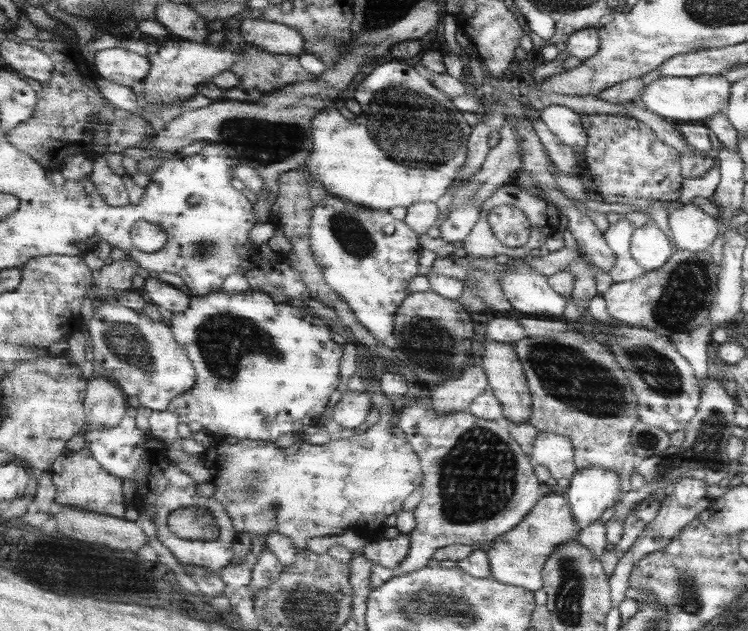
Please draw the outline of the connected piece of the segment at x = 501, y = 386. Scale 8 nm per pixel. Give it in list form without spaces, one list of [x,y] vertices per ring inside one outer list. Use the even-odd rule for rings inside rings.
[[[487,339],[483,342],[483,356],[479,358],[486,376],[486,386],[501,403],[503,418],[515,423],[527,422],[527,417],[531,415],[531,398],[521,363],[511,344],[497,343],[497,341]]]

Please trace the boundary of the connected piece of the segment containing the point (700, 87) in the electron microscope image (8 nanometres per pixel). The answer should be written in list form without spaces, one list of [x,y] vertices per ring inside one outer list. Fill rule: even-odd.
[[[701,75],[691,78],[659,76],[655,81],[643,87],[643,93],[637,103],[653,114],[663,116],[668,122],[692,122],[692,120],[707,120],[717,113],[724,112],[729,100],[730,84],[721,75]]]

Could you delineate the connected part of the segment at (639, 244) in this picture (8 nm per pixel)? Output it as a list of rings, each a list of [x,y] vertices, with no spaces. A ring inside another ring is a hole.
[[[649,221],[632,230],[628,250],[633,261],[643,270],[649,271],[667,262],[673,246],[656,225]]]

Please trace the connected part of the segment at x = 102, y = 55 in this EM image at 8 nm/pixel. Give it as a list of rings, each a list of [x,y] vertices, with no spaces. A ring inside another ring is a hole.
[[[108,48],[95,54],[95,71],[113,84],[131,87],[137,82],[143,83],[151,68],[152,61],[148,56],[127,48]]]

